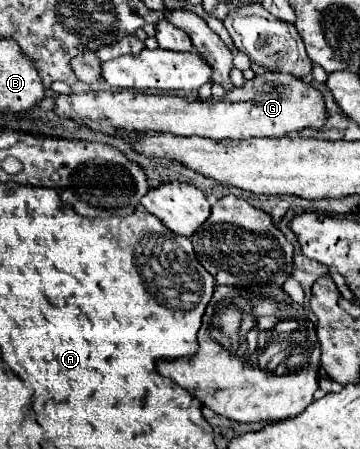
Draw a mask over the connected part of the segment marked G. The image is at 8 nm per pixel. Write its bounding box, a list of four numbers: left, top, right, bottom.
[54,72,326,140]

